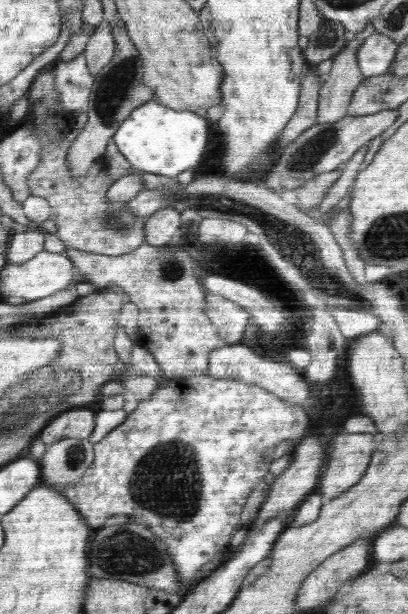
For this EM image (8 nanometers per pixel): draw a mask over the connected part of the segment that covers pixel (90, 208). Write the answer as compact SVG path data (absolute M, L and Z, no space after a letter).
M52 69L43 70L30 85L28 93L29 99L34 104L42 102L48 106L46 117L50 117L59 127L56 129L38 122L30 126L31 133L39 137L42 145L40 163L28 175L30 193L47 199L52 209L51 218L57 225L56 235L67 247L110 257L130 253L145 243L146 219L130 214L124 201L115 203L106 201L106 192L114 182L108 178L108 168L104 163L95 163L80 179L71 177L66 154L72 143L65 141L65 136L72 130L77 115L64 112L60 108L58 92L54 90L54 79L56 78Z

